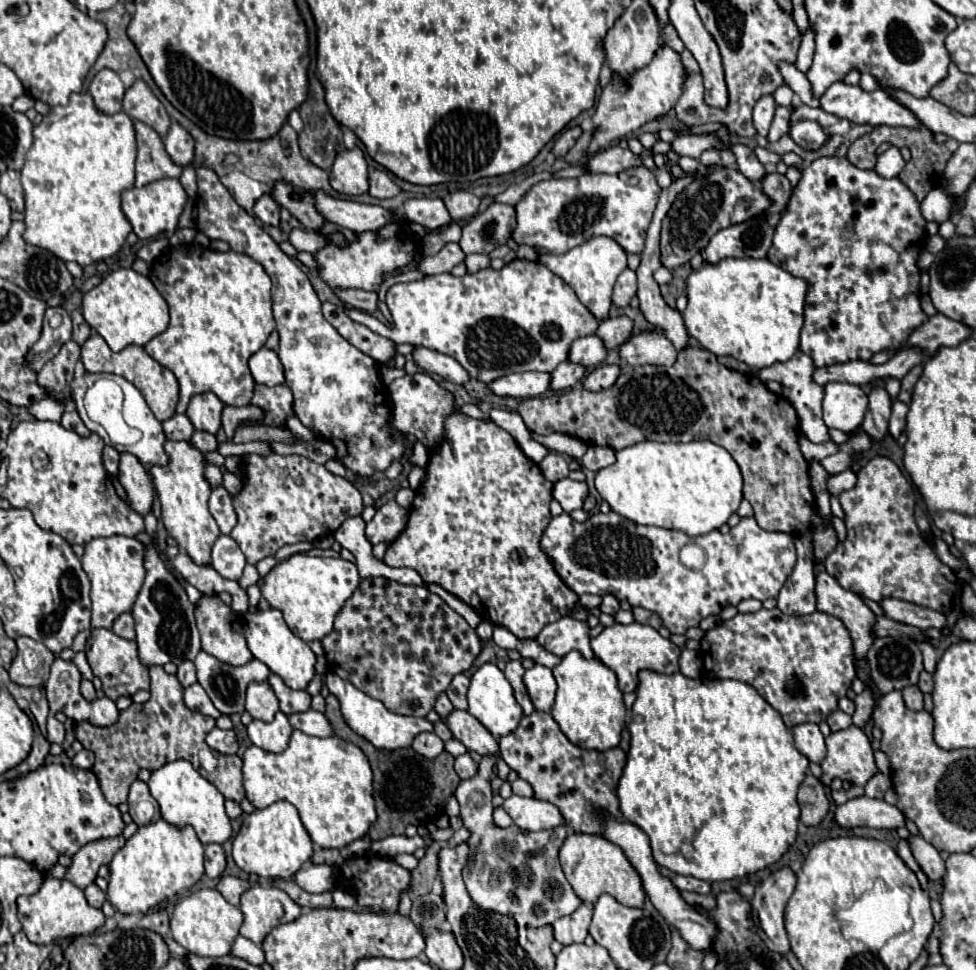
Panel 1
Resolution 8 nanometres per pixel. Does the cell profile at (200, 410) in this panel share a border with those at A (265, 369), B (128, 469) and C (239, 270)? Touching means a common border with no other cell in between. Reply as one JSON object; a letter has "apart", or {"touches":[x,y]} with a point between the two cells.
{"A":"apart","B":"apart","C":{"touches":[203,393]}}

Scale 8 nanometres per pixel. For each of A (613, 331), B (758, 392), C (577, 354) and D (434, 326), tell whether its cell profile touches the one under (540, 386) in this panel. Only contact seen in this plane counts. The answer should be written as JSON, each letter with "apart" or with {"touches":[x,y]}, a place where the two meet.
{"A":"apart","B":{"touches":[535,396]},"C":"apart","D":{"touches":[518,372]}}

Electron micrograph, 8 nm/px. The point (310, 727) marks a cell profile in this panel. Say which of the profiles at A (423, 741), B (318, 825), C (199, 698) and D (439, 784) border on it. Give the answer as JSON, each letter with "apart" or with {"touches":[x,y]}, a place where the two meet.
{"A":"apart","B":{"touches":[312,735]},"C":"apart","D":{"touches":[330,723]}}

